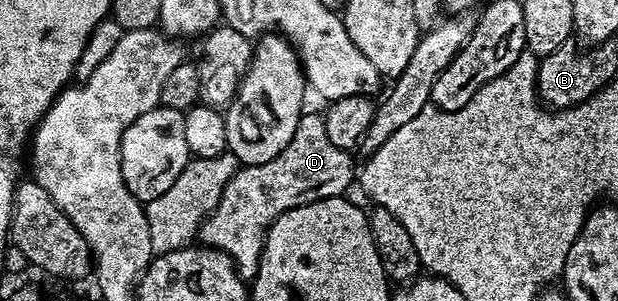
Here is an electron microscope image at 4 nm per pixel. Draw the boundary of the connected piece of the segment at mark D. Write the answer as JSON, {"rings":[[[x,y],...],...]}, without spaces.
{"rings":[[[306,113],[297,119],[292,127],[293,135],[289,143],[278,152],[277,155],[266,157],[263,164],[258,166],[242,165],[233,173],[231,180],[223,188],[223,194],[219,196],[219,202],[205,217],[199,231],[199,242],[202,246],[211,246],[225,251],[236,263],[237,274],[246,282],[251,282],[258,274],[258,264],[261,252],[265,247],[267,227],[279,216],[293,210],[297,206],[305,206],[309,202],[318,202],[321,198],[339,198],[346,193],[345,189],[355,182],[355,166],[353,170],[353,157],[350,151],[335,148],[331,140],[327,140],[325,131],[325,119]]]}

